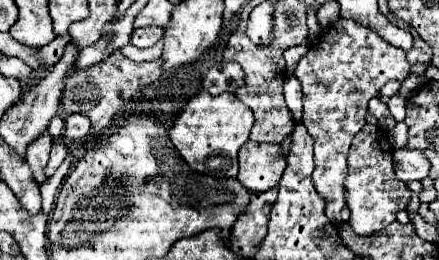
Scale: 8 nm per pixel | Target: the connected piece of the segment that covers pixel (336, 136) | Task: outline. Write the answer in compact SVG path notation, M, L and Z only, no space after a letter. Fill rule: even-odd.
M340 18L334 22L326 32L316 36L310 42L310 50L296 62L294 70L288 74L296 76L298 82L302 84L302 102L304 102L304 116L302 124L308 128L308 134L314 138L314 158L316 158L316 168L314 168L314 188L316 192L326 200L326 216L332 224L340 224L340 212L346 206L344 200L344 176L348 172L346 158L348 150L352 144L352 138L360 132L360 128L366 124L364 116L368 112L368 100L378 96L382 86L390 80L400 80L404 82L410 74L410 64L406 60L406 52L388 44L382 36L372 32L370 28L364 28L356 24L354 20L344 20Z

